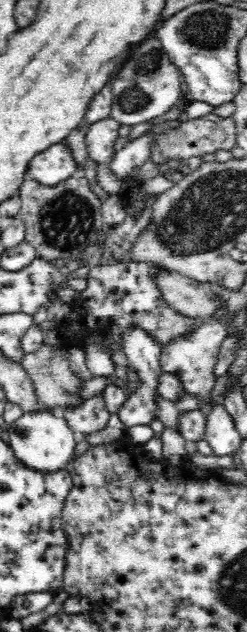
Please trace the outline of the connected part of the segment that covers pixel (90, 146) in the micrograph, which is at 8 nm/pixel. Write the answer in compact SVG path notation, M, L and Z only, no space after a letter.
M111 116L88 124L84 141L86 141L88 156L92 158L92 161L97 162L97 164L110 162L116 152L115 142L119 136L118 129L120 126L121 124Z

